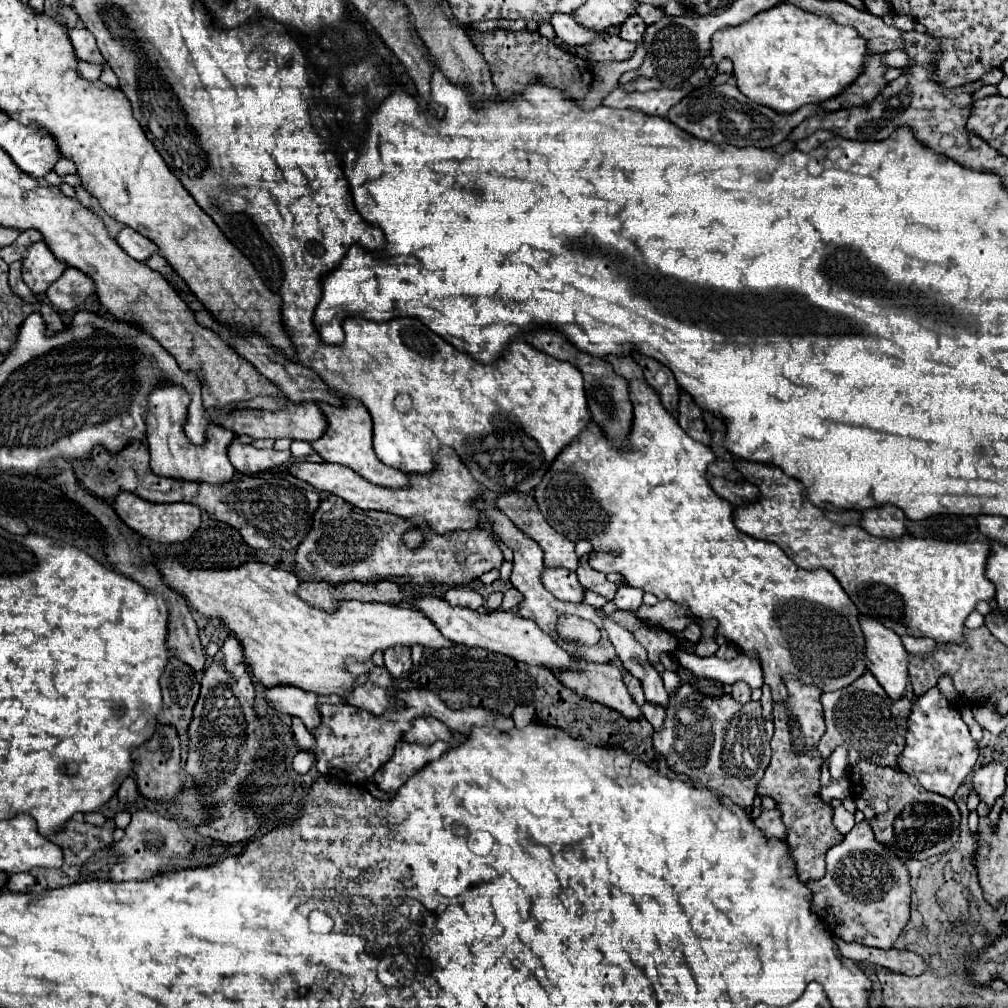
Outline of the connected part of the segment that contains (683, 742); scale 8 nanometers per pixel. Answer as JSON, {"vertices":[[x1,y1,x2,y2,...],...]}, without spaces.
{"vertices":[[683,684,667,704,667,718,661,732,655,732,653,746,667,758,671,770,689,776,697,788,729,796,739,808,751,808,755,786,761,780,771,748,773,722,763,718,761,702,739,704,731,696,707,698]]}

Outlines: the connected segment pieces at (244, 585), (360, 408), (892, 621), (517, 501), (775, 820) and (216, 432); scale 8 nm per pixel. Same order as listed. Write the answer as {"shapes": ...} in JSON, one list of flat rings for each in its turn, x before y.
{"shapes":[[[163,560,157,564,161,570,165,582,189,598,189,604,199,610,205,616,219,616,225,620,229,632,239,636,243,648,245,648,245,662,251,666,251,672,255,678,267,686,295,686,309,692,319,692,321,696,337,694,337,696,349,696,355,686,365,684,369,674,361,674,353,678,353,674,347,670,347,658,355,658,357,662,369,662,375,652,385,652,387,648,395,646,421,646,423,650,439,650,439,648,451,648,451,640,447,640,427,616,423,616,419,610,403,608,403,606,391,606,391,604,363,604,355,600,347,600,339,604,339,610,335,614,327,614,319,608,313,608,299,600,297,586,299,580,293,572,277,570,269,564,261,562,247,562,239,568,231,570,187,570,177,560]],[[345,400,343,408,335,408,325,402,321,402,319,406,325,412,329,426,319,440,311,442,311,446,325,462,339,462,339,464,351,468,353,472,357,472,359,476,363,476,365,480,375,482,377,486,389,486,389,488,409,486,407,474,383,464,377,458,377,454,373,450,373,422,371,422,371,416,363,404,359,404,355,400]],[[737,460,735,464,737,464,737,468,741,470,743,478,745,478,747,482,755,484,755,486,759,488,759,492,761,492,761,498,759,498,755,504,751,504,751,506,739,506,739,508,737,508,737,520,735,520,737,528,739,528,741,532,753,536,753,538,767,540,767,542,775,542,797,566,801,566,801,568,805,568,805,570,817,570,817,568,829,570,829,572,841,582,843,590,849,594,849,598,855,602,857,610,859,610,863,616,869,616,869,618,873,618,873,620,883,622,883,626,887,626,887,628,893,630,895,634,899,634,899,636,925,636,925,638,933,638,933,640,939,642,939,644,947,644,947,642,951,642,951,644,963,644,963,642,965,642,965,632,963,632,963,630,965,630,965,618,975,610,975,606,977,606,981,600,989,602,989,600,995,598,995,586,993,586,993,582,989,582,987,576,985,576,985,566,987,566,989,554,991,554,991,546,989,546,985,540,962,543,946,540,931,540,931,538,913,538,913,536,909,536,909,534,905,534,905,536,901,536,901,538,897,538,897,540,875,538,875,536,867,534,861,526,837,526,837,524,829,522,829,520,825,518,825,514,823,514,817,506,813,506,813,504,807,500,803,484,801,484,799,480,787,476,785,472,781,472,777,466,751,464,751,462,745,462,745,460]],[[511,492,499,496,495,504,503,514,511,518,511,522,515,522,529,538,533,538,543,548,545,568,567,568,571,572,577,570,579,558,573,550,575,544,547,524,533,496]],[[777,808,773,810,763,810,759,818,753,820,755,826,765,834,765,838,775,838,775,840,781,840,785,842,787,836,785,836,785,826,781,822,781,812]],[[161,386,149,394,147,406,147,446,151,452,151,470,161,478,175,478,187,482,209,482,215,486,223,486,233,480,235,468,227,458,227,448,233,442,235,434,227,428,211,424,207,430,205,446,193,446,185,432,185,416,187,416,187,392,181,386]]]}

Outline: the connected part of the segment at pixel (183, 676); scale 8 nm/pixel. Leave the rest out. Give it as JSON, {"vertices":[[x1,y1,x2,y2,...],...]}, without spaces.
{"vertices":[[171,658,163,676,163,710,159,714,161,724,171,724,177,732,187,732,193,716,193,708,199,696,201,676,179,658]]}

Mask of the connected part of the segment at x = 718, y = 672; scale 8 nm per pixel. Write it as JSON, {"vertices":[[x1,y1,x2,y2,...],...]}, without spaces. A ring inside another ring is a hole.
{"vertices":[[677,650,675,656,677,656,679,664,697,678,707,678,707,680,713,680,719,684,747,682,751,688,763,686,761,666,749,654,739,654,733,660,721,660,717,656,699,658,695,654,687,654,683,650]]}

